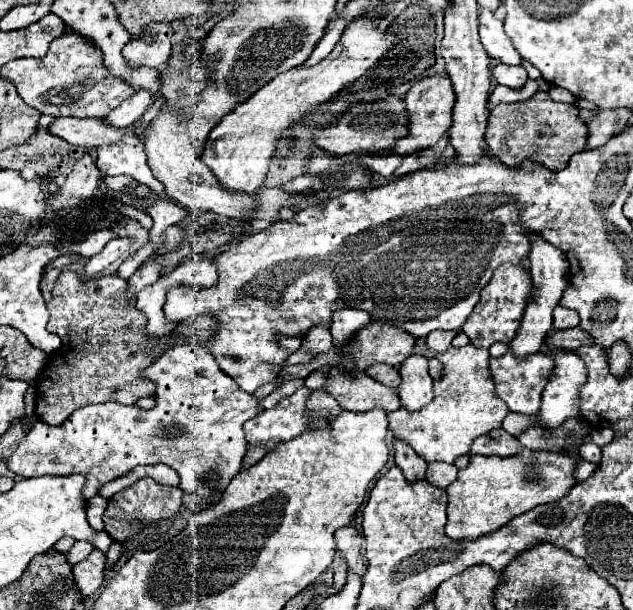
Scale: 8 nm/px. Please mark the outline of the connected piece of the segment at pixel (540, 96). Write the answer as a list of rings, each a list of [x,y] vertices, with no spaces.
[[[539,90],[535,96],[523,102],[495,106],[491,110],[485,138],[491,156],[509,168],[517,168],[529,158],[531,162],[557,172],[569,164],[569,158],[575,152],[583,152],[587,148],[587,136],[587,124],[579,118],[579,110],[575,104],[553,102],[547,92]]]

